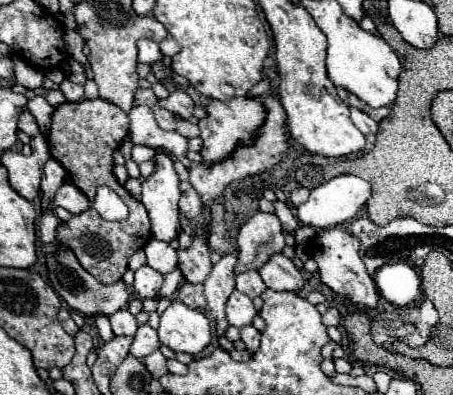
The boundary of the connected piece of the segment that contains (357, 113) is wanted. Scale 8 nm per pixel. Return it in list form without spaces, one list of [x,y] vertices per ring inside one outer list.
[[[350,108],[350,118],[352,118],[352,122],[356,124],[356,128],[362,134],[370,134],[370,132],[376,132],[378,130],[378,122],[374,122],[368,114],[364,114],[358,108]]]

